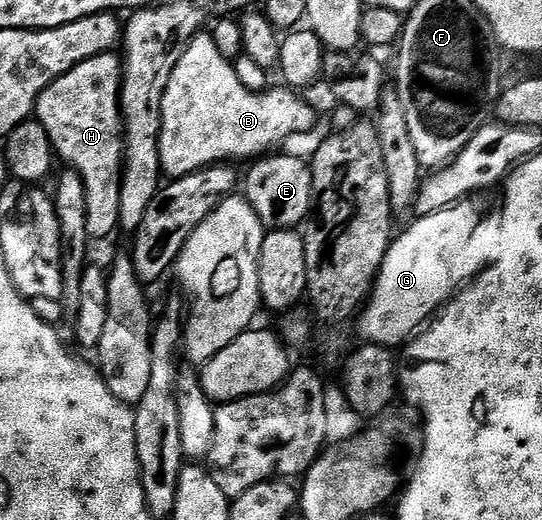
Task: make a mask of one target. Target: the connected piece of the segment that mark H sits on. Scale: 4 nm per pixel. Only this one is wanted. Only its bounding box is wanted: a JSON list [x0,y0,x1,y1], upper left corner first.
[35,51,124,241]

